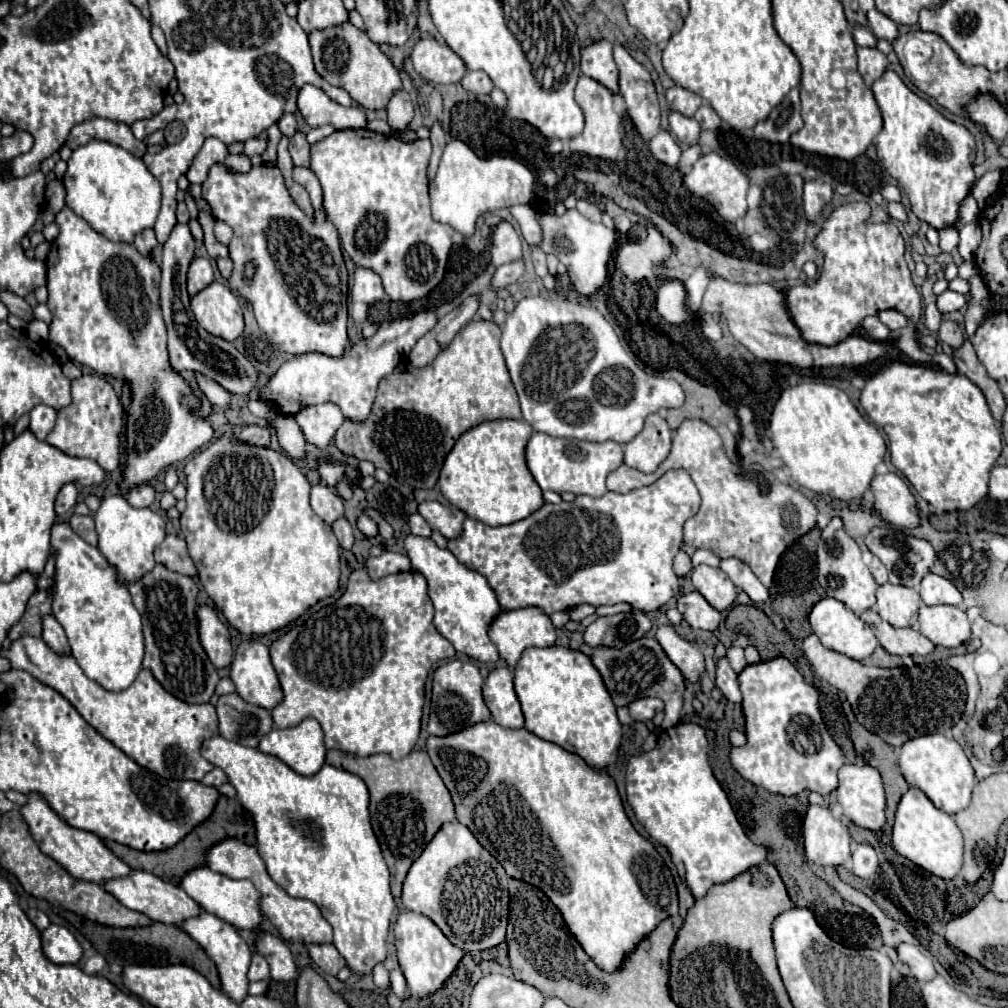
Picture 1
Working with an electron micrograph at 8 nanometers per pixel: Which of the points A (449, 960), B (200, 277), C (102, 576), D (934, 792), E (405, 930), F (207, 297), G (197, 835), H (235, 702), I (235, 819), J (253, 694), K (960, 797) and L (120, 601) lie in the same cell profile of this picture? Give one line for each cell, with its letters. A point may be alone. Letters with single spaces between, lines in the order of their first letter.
A E
B
C L
D K
F
G I
H
J

